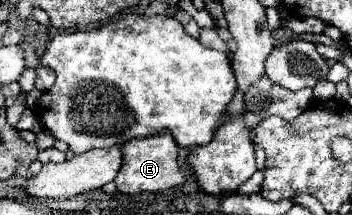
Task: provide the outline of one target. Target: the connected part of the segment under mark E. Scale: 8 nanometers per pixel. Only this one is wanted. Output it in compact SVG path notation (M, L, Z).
M170 132L152 134L146 138L130 140L122 146L122 168L114 178L118 192L138 194L138 192L158 192L182 186L186 182L186 172L178 166L178 144L172 140Z

